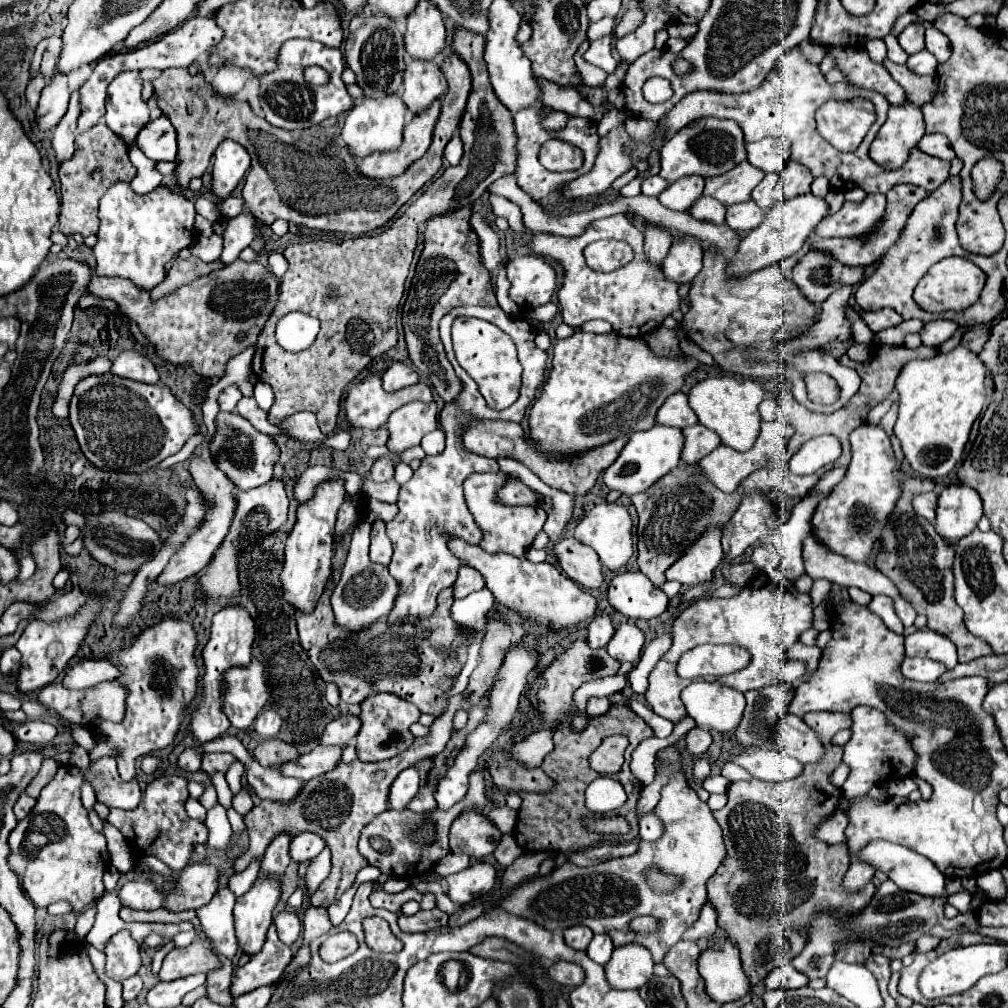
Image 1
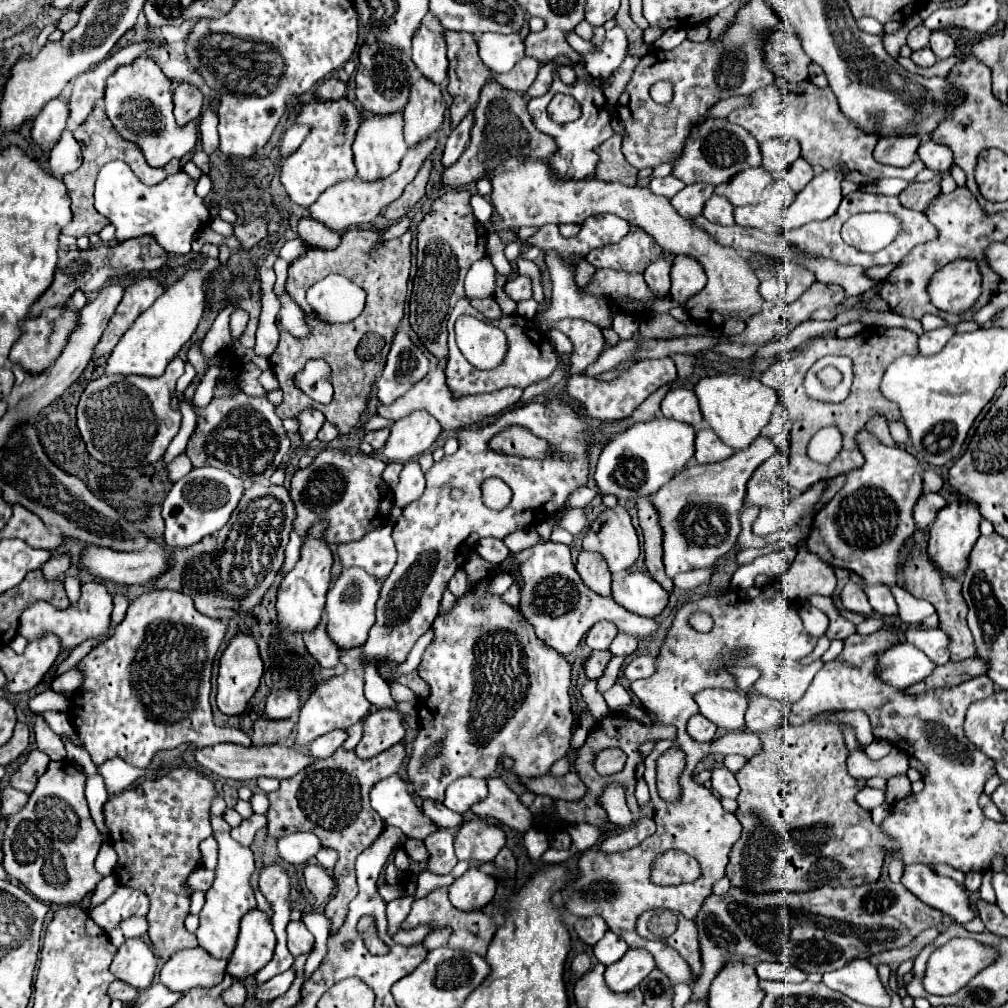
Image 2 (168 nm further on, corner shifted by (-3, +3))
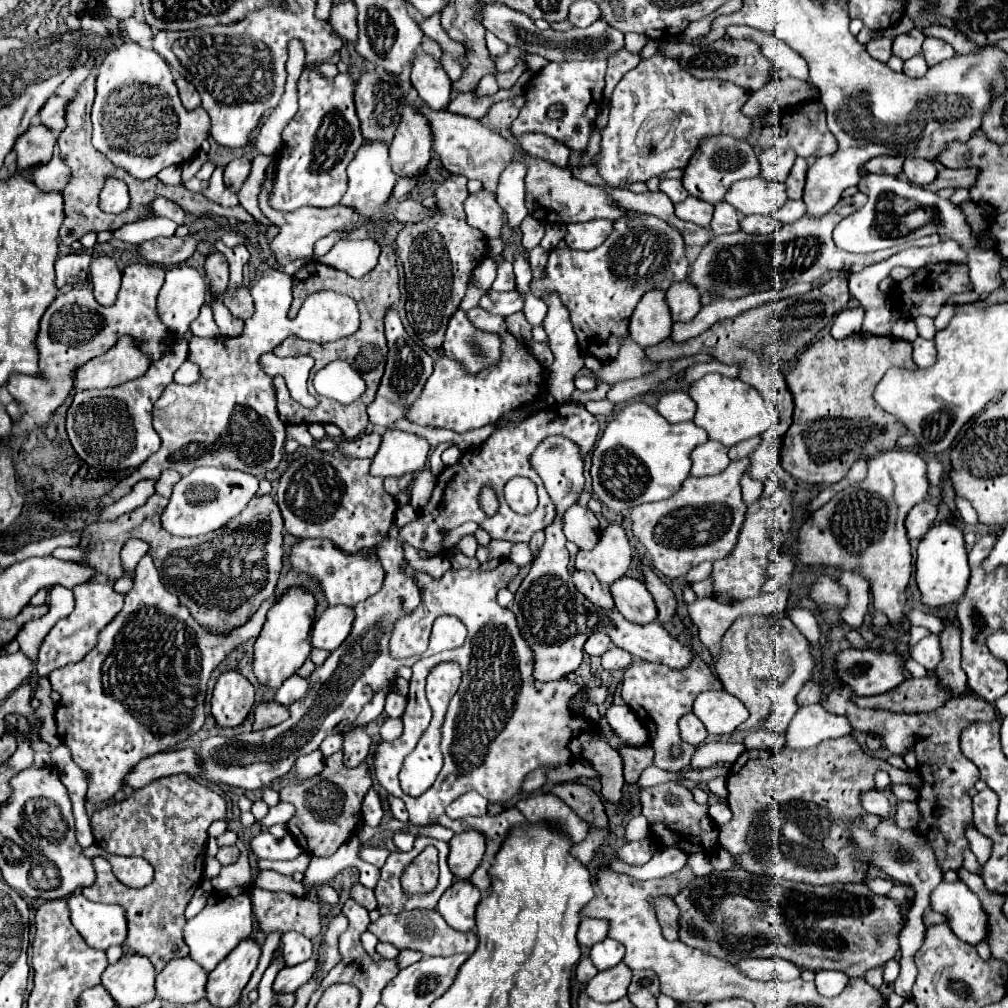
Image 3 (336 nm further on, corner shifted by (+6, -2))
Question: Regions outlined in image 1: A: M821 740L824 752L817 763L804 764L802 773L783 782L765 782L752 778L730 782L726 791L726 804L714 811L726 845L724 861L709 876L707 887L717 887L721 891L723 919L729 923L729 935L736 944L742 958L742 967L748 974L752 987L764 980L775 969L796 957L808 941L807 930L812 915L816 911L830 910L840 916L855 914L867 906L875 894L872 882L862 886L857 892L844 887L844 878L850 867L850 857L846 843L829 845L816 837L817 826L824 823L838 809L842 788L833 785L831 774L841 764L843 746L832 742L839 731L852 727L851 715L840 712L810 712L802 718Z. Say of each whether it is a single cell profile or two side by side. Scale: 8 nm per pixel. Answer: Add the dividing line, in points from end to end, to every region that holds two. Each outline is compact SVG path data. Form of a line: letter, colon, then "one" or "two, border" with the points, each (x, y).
A: one

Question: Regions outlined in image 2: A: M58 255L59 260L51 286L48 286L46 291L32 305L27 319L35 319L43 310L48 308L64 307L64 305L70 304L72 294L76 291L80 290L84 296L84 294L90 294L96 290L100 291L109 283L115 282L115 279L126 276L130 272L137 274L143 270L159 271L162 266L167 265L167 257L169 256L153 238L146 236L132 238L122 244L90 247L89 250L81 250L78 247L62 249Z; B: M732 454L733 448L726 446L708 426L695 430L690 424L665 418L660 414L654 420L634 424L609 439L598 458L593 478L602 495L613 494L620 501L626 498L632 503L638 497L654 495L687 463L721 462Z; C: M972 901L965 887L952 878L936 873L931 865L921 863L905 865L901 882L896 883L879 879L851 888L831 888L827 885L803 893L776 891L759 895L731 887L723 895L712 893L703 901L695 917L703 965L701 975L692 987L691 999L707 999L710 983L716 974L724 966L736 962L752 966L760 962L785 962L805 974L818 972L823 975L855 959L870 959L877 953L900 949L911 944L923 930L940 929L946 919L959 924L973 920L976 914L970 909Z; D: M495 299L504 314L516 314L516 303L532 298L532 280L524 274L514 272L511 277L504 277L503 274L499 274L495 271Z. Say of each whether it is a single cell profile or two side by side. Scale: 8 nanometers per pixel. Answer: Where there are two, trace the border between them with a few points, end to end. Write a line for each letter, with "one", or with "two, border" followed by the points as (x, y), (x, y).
A: one
B: two, border (696, 430), (694, 432), (694, 452), (692, 457), (694, 461)
C: two, border (900, 883), (922, 902), (939, 909), (946, 918)
D: two, border (507, 277), (503, 287), (505, 293), (515, 303)

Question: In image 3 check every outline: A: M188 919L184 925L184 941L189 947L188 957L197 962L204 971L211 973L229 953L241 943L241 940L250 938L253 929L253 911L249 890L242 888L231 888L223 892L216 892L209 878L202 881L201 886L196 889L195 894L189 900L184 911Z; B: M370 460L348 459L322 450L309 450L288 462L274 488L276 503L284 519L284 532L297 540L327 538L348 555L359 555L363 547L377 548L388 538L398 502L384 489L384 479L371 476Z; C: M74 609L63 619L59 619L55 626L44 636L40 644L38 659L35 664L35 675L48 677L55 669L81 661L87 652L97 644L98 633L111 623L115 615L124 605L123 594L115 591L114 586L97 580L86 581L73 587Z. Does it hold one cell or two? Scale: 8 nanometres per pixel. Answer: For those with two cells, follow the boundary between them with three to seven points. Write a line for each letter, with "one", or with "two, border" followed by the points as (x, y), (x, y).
A: two, border (215, 891), (203, 908), (188, 919)
B: one
C: one

